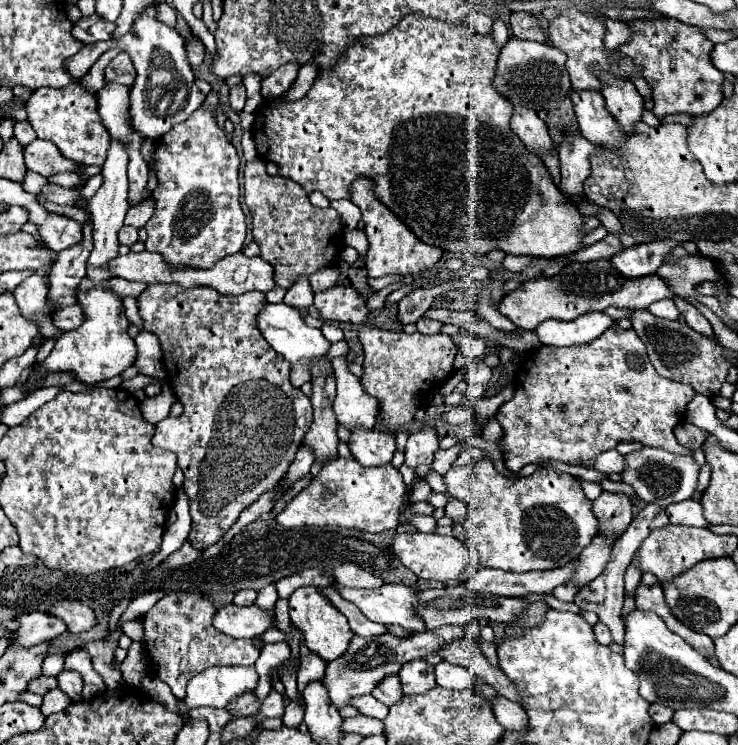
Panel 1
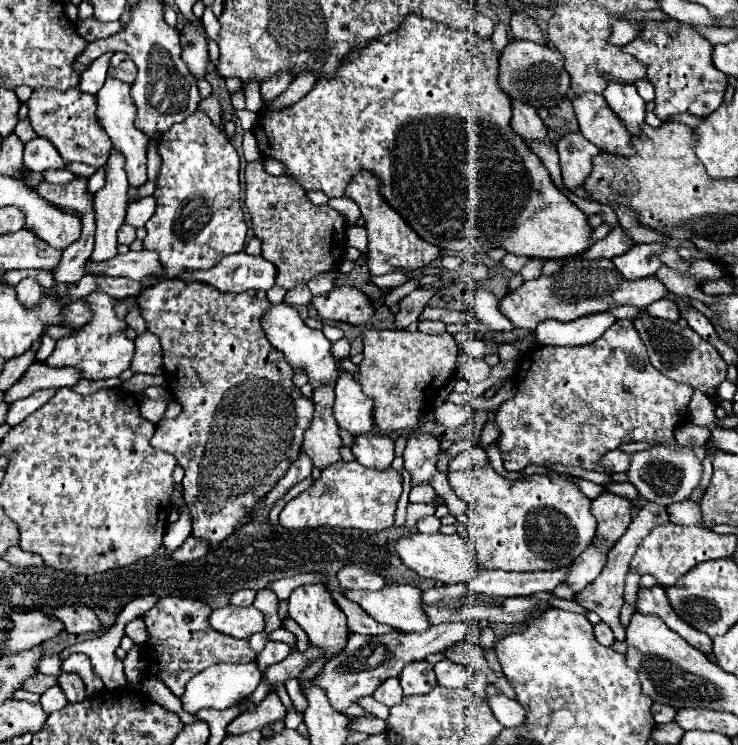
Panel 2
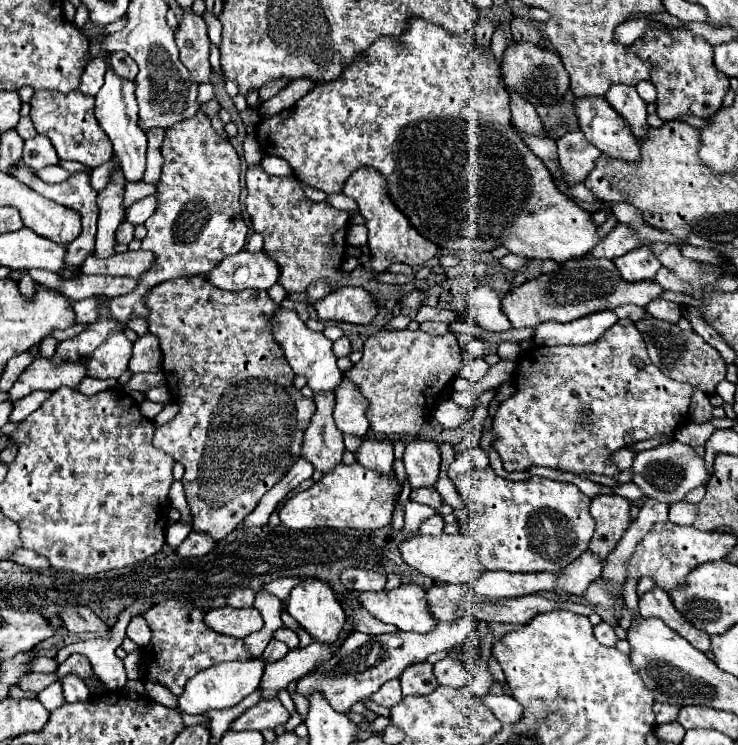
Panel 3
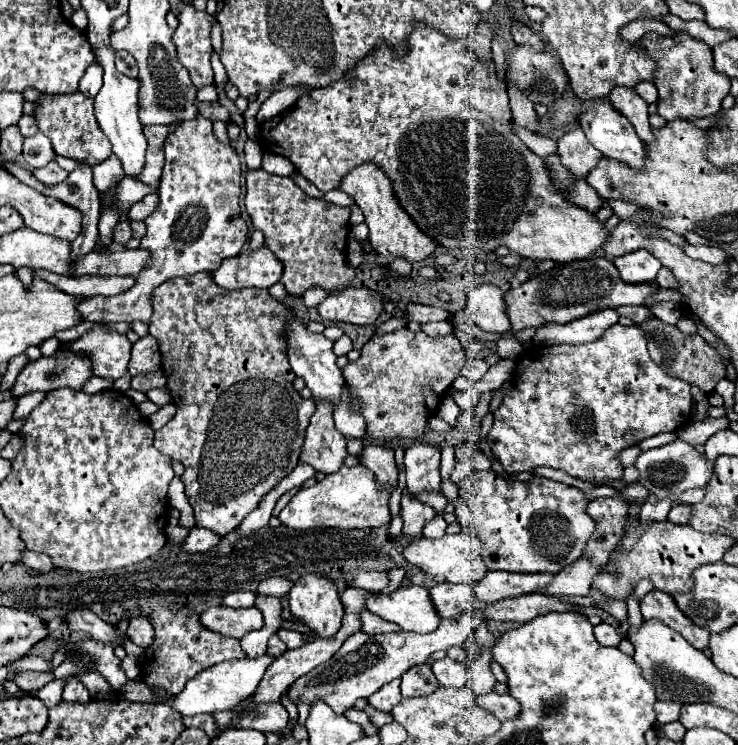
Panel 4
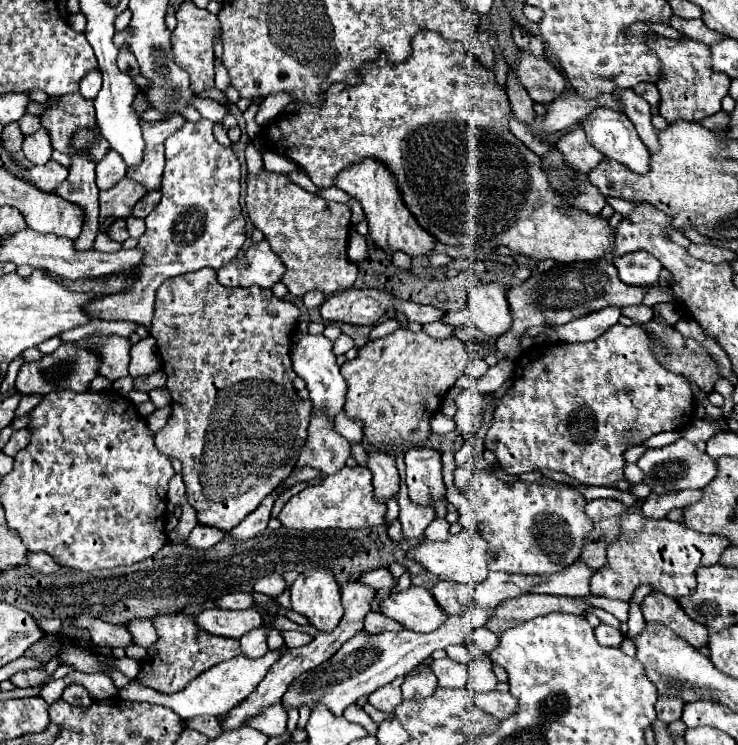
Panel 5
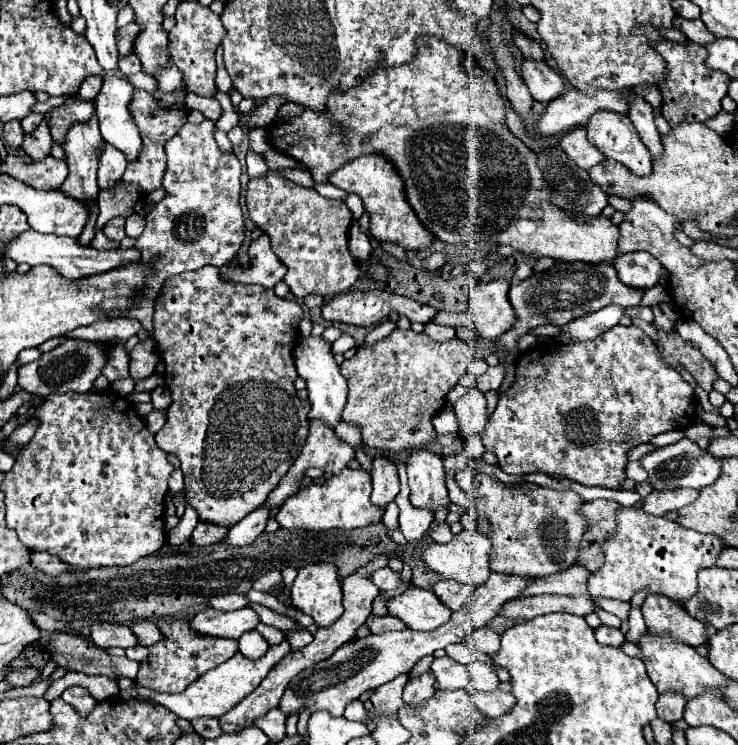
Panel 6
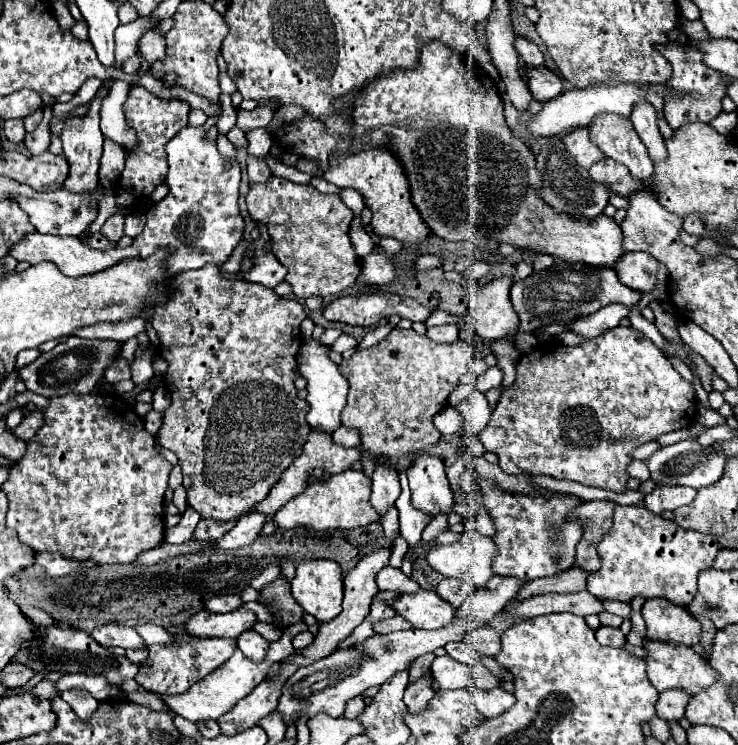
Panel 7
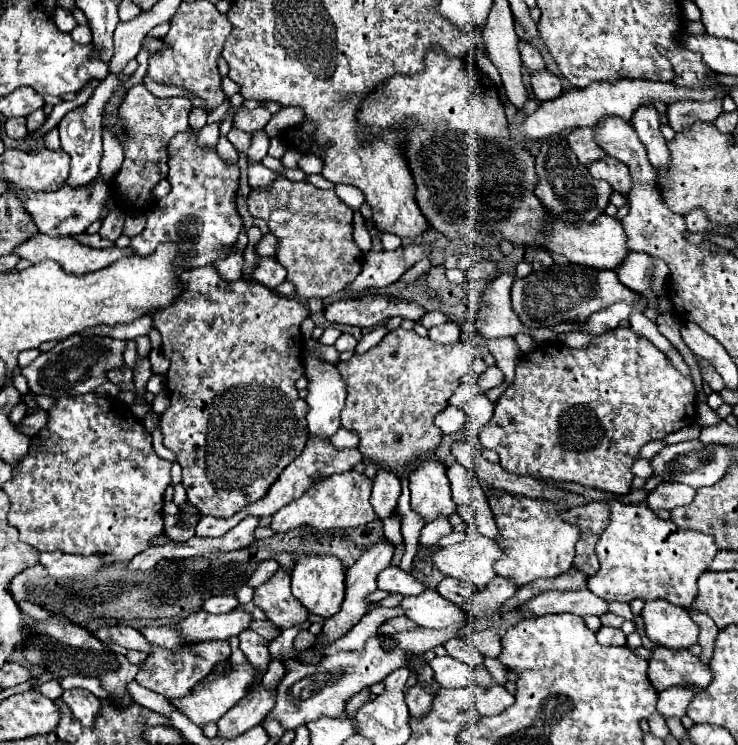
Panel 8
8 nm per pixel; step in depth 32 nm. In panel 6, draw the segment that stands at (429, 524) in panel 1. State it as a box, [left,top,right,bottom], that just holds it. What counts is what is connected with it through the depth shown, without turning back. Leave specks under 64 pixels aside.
[430,524,454,542]

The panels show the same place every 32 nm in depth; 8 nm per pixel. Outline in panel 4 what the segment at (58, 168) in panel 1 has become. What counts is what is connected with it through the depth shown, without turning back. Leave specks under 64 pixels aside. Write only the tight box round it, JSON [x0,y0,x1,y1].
[22,132,54,168]

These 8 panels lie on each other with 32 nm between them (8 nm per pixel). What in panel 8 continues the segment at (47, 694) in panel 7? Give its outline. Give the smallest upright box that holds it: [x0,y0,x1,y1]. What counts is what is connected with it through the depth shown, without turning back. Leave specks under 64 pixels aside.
[40,680,62,700]

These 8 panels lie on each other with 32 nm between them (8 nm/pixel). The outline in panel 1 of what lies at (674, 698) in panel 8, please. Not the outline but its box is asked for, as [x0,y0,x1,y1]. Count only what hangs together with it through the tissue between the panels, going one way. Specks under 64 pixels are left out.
[650,704,674,724]

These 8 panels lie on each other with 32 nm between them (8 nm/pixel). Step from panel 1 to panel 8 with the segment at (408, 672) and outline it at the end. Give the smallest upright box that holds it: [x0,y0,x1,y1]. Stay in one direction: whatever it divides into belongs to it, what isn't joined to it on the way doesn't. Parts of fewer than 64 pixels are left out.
[406,684,432,718]

